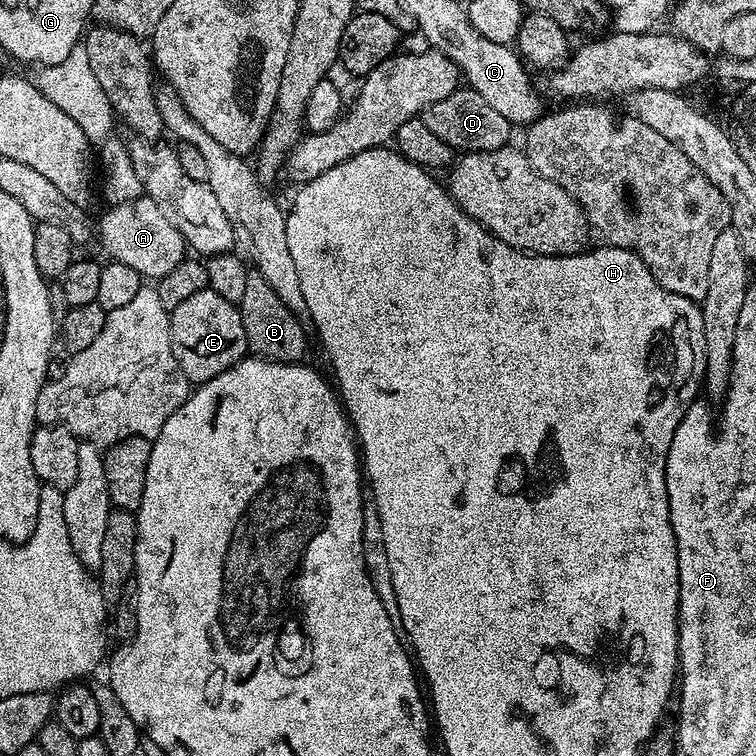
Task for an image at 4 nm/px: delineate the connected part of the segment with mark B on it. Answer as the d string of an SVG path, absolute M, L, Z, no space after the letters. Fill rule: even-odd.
M259 274L249 275L238 307L242 326L246 326L251 355L279 364L299 364L305 359L304 351L308 348L308 340L304 337L305 325L286 306L282 306L282 298L270 290L270 282L266 282Z

